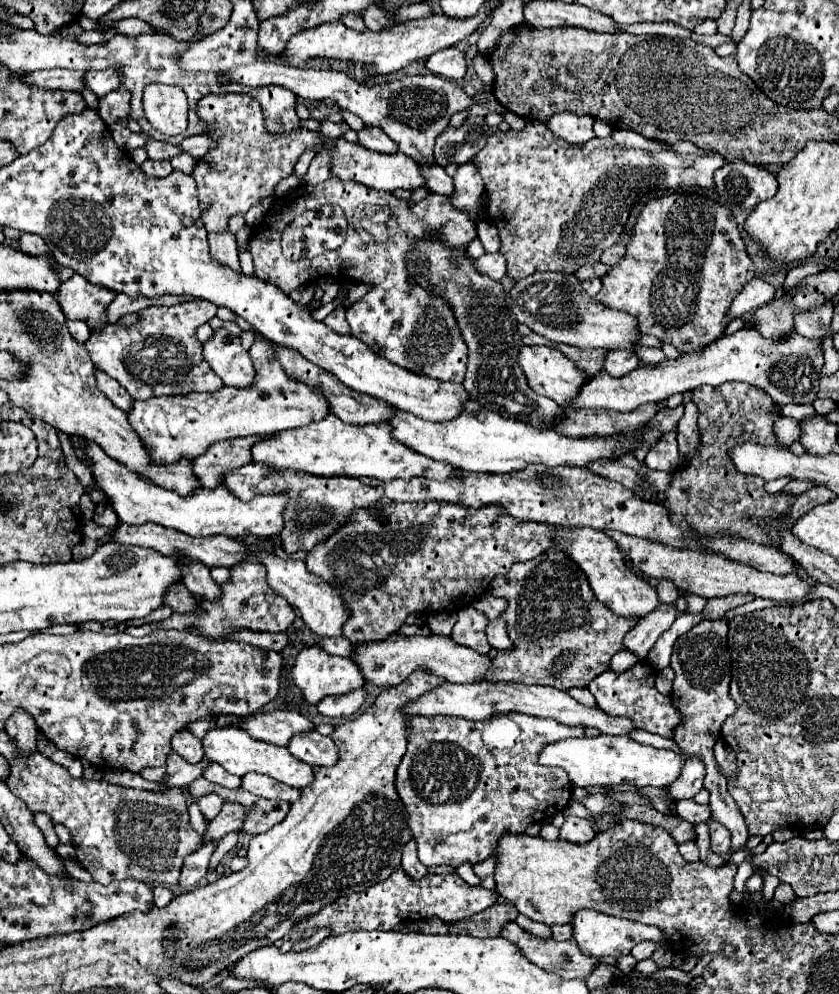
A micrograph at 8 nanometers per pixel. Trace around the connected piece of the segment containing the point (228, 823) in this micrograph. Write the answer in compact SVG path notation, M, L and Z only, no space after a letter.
M226 802L220 810L220 814L208 822L208 828L206 828L206 836L214 838L214 840L220 840L222 836L226 836L228 832L234 832L234 830L240 830L242 822L244 822L244 806L236 806L236 802Z

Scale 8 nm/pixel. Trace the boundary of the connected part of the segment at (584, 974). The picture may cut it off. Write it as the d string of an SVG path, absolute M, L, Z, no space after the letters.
M508 922L508 926L504 926L502 938L514 942L532 964L544 968L546 972L556 972L562 978L588 978L600 964L598 958L582 954L574 938L566 942L558 942L554 938L534 938L516 922Z

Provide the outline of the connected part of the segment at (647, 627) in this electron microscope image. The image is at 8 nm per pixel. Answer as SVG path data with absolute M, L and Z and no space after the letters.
M660 604L652 614L648 614L646 618L642 618L634 626L634 630L630 630L626 634L626 638L624 638L624 650L632 652L640 660L644 660L646 654L650 652L650 648L654 646L654 642L658 640L658 636L672 626L672 622L674 622L676 616L678 616L678 610L674 606Z

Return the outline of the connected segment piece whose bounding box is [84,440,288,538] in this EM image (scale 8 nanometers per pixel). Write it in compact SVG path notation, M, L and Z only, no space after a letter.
M84 440L84 456L92 466L92 476L98 484L98 488L104 490L108 496L114 512L118 514L120 522L124 524L146 524L154 522L166 528L180 530L188 536L232 536L232 538L244 538L244 536L272 536L280 534L284 528L282 512L288 504L286 494L274 494L274 496L256 496L252 502L240 502L236 496L230 494L226 486L216 486L216 490L196 490L192 496L180 496L172 490L164 490L160 486L148 484L142 478L138 478L132 470L128 470L124 464L112 460L104 454L104 450L94 444L92 440Z

